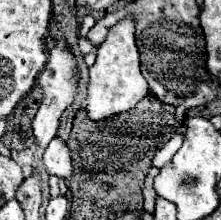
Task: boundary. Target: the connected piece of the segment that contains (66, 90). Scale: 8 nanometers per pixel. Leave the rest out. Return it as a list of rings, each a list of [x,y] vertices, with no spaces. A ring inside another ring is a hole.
[[[58,38],[50,50],[50,58],[48,58],[48,64],[44,66],[44,70],[38,74],[38,84],[42,86],[44,90],[44,98],[40,102],[40,108],[32,120],[32,130],[34,130],[34,136],[36,136],[36,144],[40,148],[46,148],[48,142],[56,136],[58,128],[60,128],[60,118],[62,118],[62,112],[72,104],[74,100],[74,94],[76,94],[76,88],[78,88],[78,60],[76,56],[72,54],[70,50],[70,44],[66,42],[66,38]]]

